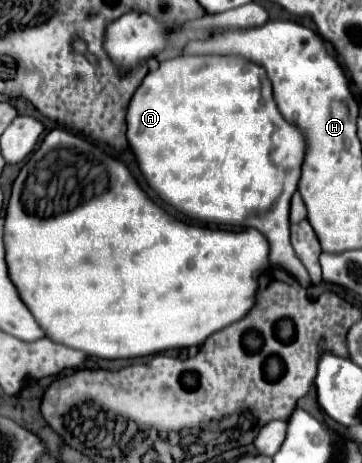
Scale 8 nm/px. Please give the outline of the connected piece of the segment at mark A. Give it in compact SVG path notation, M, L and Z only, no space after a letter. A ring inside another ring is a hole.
M179 56L179 58L171 58L159 64L157 70L151 70L143 84L137 88L137 92L133 94L129 106L127 106L127 142L129 148L133 150L139 170L143 172L147 184L155 190L155 194L169 206L173 206L175 210L179 210L181 214L195 218L199 222L207 222L207 224L233 224L233 226L251 226L257 228L261 234L265 234L265 238L269 240L269 262L273 268L281 268L286 270L293 278L297 280L301 286L308 288L311 280L305 266L301 264L301 260L297 258L297 254L293 252L291 240L289 240L289 202L293 192L297 190L297 180L301 176L301 162L303 162L303 152L305 152L305 140L299 132L299 128L287 124L273 100L273 92L271 92L271 82L265 74L265 70L253 62L247 62L243 58L225 58L225 56Z

